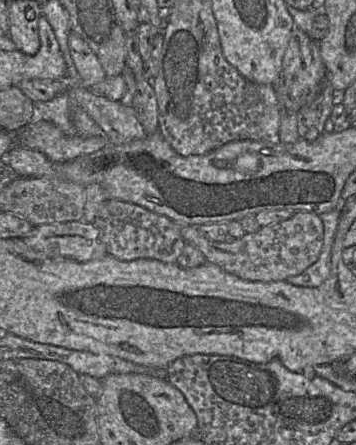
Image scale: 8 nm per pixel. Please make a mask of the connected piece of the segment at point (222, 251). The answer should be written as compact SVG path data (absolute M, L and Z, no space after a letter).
M299 211L294 212L288 219L260 227L254 233L245 233L231 242L211 241L201 234L197 226L190 225L181 225L181 235L186 243L195 246L203 254L207 263L215 264L243 280L273 282L284 281L290 276L299 275L317 261L323 246L324 227L317 214Z

